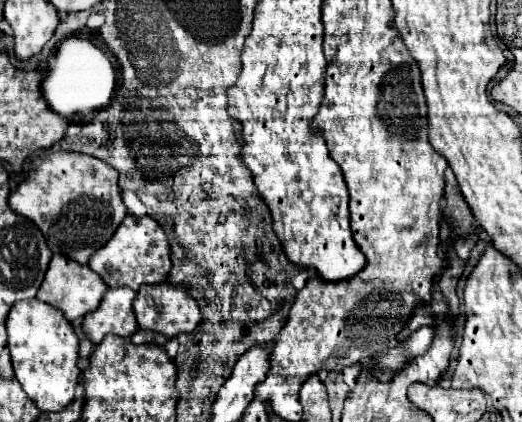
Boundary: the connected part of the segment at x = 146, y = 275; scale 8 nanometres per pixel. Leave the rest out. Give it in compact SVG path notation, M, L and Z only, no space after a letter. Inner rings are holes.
M127 215L123 219L123 225L119 225L115 235L111 237L111 241L107 241L107 245L99 249L95 257L91 257L89 267L99 273L109 287L131 287L133 291L137 291L143 283L163 283L171 269L171 249L167 235L153 217Z

